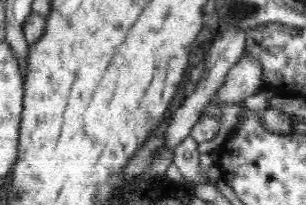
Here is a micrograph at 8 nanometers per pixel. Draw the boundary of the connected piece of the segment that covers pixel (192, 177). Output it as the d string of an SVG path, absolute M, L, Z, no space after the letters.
M188 135L180 141L180 145L176 146L173 162L177 165L186 181L188 180L194 185L200 185L200 183L214 185L215 181L208 179L207 172L200 166L200 155L198 143L191 135Z

